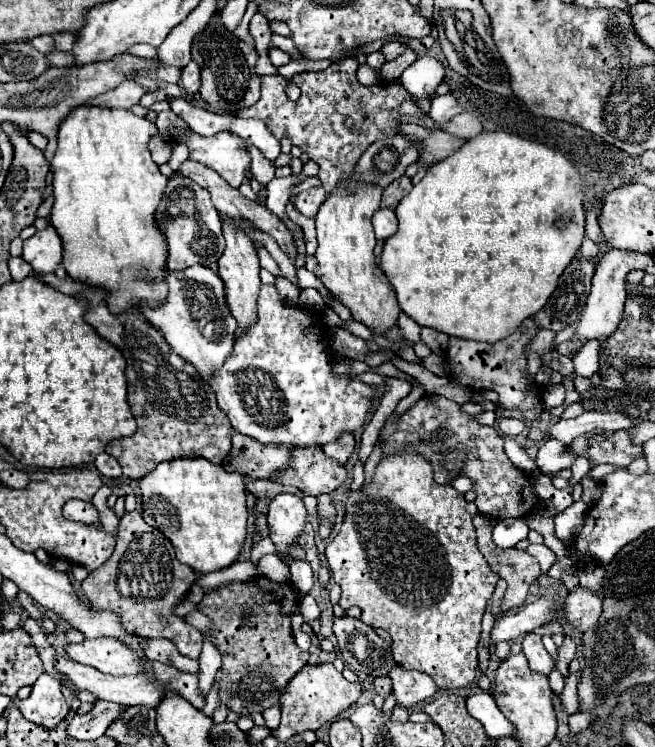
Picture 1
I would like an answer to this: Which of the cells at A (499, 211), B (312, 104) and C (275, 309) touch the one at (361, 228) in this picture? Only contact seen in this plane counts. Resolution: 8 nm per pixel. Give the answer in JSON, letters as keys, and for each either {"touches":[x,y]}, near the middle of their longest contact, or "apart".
{"A":{"touches":[389,283]},"B":{"touches":[340,179]},"C":"apart"}

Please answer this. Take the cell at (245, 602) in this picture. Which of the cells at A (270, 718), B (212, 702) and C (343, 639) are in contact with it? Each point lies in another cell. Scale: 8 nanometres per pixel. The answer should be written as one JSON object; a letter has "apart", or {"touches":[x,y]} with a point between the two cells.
{"A":{"touches":[270,707]},"B":{"touches":[218,690]},"C":"apart"}

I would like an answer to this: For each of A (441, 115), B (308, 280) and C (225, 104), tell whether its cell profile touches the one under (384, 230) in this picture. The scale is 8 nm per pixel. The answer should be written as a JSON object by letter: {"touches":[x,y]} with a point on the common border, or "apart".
{"A":"apart","B":"apart","C":"apart"}

